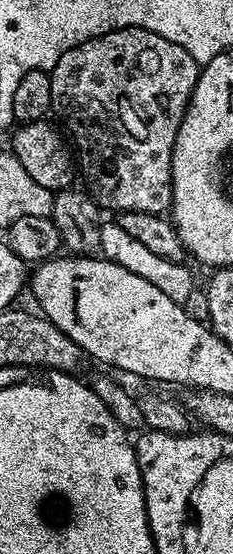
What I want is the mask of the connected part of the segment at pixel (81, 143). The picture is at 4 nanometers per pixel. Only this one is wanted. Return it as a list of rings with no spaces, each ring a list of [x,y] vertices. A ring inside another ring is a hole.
[[[118,28],[114,32],[92,38],[72,50],[68,50],[54,63],[54,67],[49,69],[48,75],[52,86],[52,102],[54,103],[53,111],[56,116],[58,112],[59,118],[62,119],[63,125],[61,124],[61,127],[65,129],[68,136],[68,131],[70,131],[71,137],[69,136],[69,139],[72,141],[72,148],[76,153],[77,167],[80,169],[81,175],[83,172],[90,179],[88,192],[97,201],[100,209],[111,208],[111,213],[114,214],[119,212],[156,212],[162,214],[171,207],[172,152],[176,146],[176,134],[182,125],[186,107],[190,104],[190,99],[194,93],[199,71],[199,64],[192,58],[192,54],[188,54],[188,50],[184,50],[184,46],[180,46],[176,42],[168,42],[168,38],[160,38],[160,34],[152,34],[152,30],[144,30],[143,28]]]

